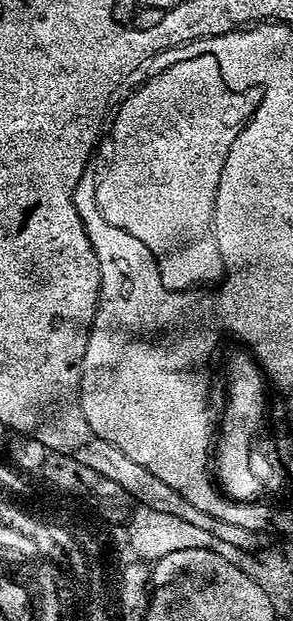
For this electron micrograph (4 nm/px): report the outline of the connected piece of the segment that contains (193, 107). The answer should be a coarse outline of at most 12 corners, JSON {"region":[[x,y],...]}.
{"region":[[212,54],[111,115],[98,212],[166,288],[225,275],[214,200],[254,102]]}

